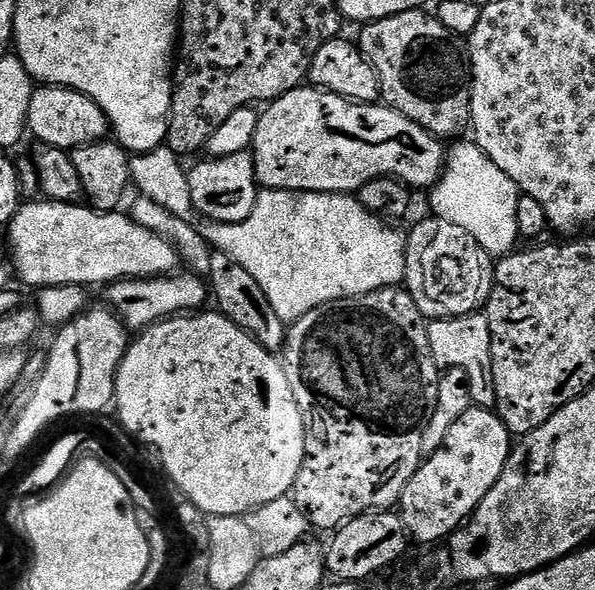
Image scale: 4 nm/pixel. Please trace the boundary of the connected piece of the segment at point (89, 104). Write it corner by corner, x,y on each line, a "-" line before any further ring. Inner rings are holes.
61,87
35,88
26,123
29,136
34,136
35,142
67,151
103,140
111,132
110,120
91,97
78,93
75,89

